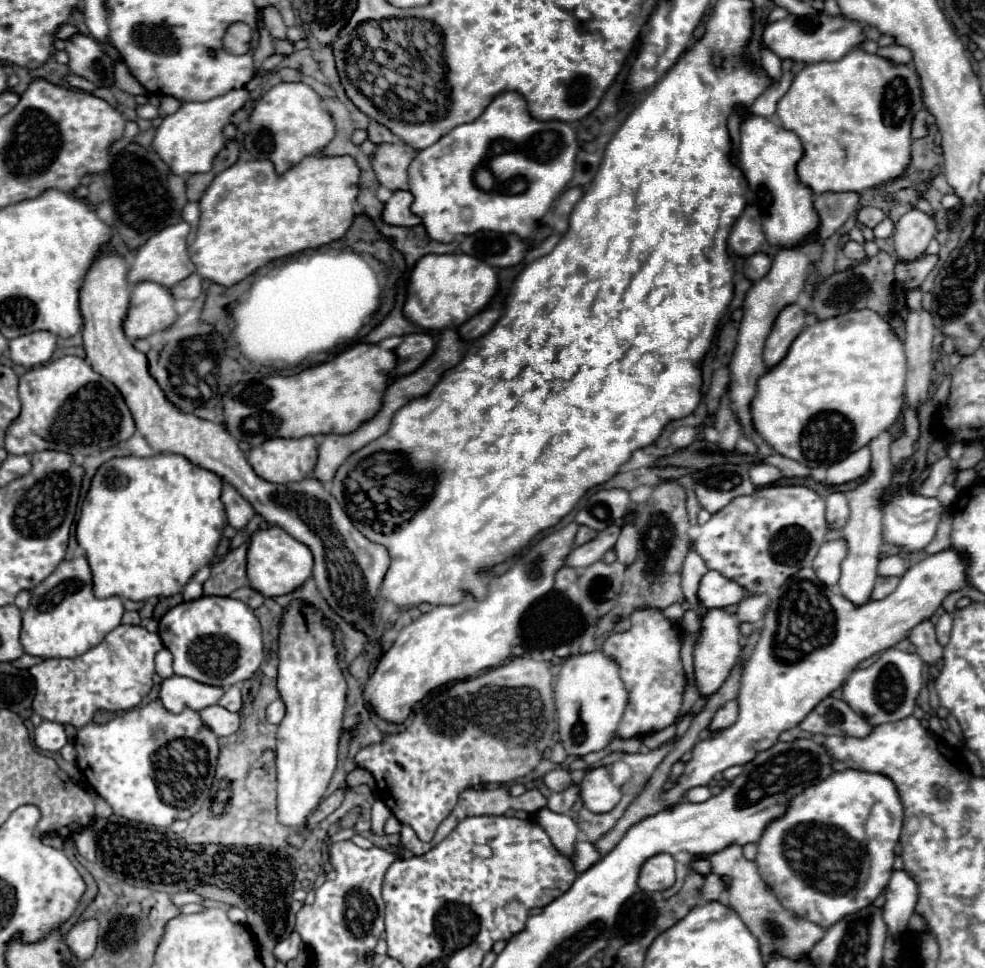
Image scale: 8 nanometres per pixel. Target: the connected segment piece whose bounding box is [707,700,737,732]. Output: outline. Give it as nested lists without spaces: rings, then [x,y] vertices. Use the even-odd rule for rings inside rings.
[[[731,700],[717,710],[717,714],[713,716],[713,720],[707,728],[709,728],[709,732],[719,732],[719,730],[729,728],[735,720],[737,720],[737,702]]]

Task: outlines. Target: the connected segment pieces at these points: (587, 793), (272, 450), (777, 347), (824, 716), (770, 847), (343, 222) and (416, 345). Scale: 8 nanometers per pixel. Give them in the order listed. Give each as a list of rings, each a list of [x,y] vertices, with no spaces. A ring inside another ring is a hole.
[[[599,766],[585,772],[579,796],[587,810],[603,814],[617,806],[617,802],[621,800],[621,790],[611,782],[609,772]]]
[[[313,436],[271,438],[247,452],[247,460],[257,476],[267,482],[287,484],[311,476],[317,460]]]
[[[789,304],[779,312],[779,316],[773,322],[771,334],[767,336],[767,342],[765,342],[763,360],[765,360],[767,368],[775,366],[787,354],[787,348],[791,346],[791,342],[799,336],[799,332],[805,326],[807,326],[805,312],[801,306]]]
[[[831,696],[821,700],[799,728],[823,736],[867,736],[867,732],[871,732],[871,726],[863,716],[855,714],[843,700]]]
[[[843,770],[805,788],[791,800],[783,820],[767,826],[757,842],[757,868],[777,900],[823,928],[867,908],[889,884],[895,846],[903,826],[903,806],[887,776]],[[867,844],[869,868],[857,868]],[[823,872],[823,874],[821,874]]]
[[[309,156],[295,164],[283,176],[275,176],[269,160],[235,162],[215,176],[199,200],[201,220],[195,240],[189,246],[195,272],[221,286],[233,286],[253,274],[267,262],[291,256],[309,248],[319,248],[345,236],[355,216],[355,200],[359,194],[359,168],[351,156]]]
[[[407,334],[405,340],[395,348],[397,354],[397,376],[413,374],[431,354],[435,352],[435,338],[429,334]]]

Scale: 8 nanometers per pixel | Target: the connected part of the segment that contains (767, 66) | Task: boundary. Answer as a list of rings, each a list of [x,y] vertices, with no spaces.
[[[761,48],[761,66],[774,81],[779,81],[782,76],[782,62],[768,48]]]

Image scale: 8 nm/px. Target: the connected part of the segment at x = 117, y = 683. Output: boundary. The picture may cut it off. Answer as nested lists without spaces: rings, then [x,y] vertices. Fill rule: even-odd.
[[[117,626],[105,640],[77,658],[53,658],[29,668],[35,680],[33,712],[43,720],[75,726],[77,730],[93,722],[97,712],[121,712],[137,706],[153,688],[155,652],[163,648],[161,638],[143,626]]]

